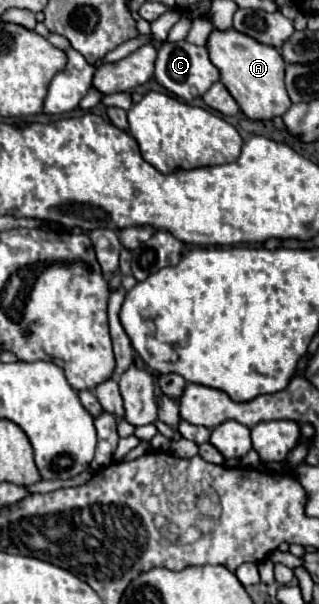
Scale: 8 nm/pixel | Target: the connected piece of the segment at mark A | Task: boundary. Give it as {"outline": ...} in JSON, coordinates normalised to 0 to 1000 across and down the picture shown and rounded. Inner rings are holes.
{"outline":[[[737,48],[668,51],[649,81],[661,104],[693,118],[693,137],[705,137],[712,151],[781,197],[850,200],[862,194],[887,194],[912,177],[912,164],[893,151],[893,101],[875,94],[868,81],[806,71]]]}

